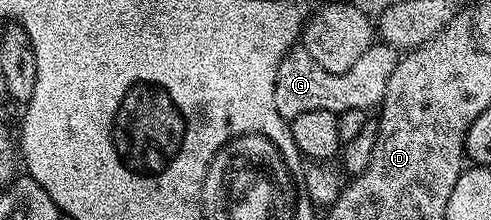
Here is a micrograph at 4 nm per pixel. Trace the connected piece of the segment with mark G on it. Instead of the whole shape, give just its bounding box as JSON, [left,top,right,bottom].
[277,42,400,122]

